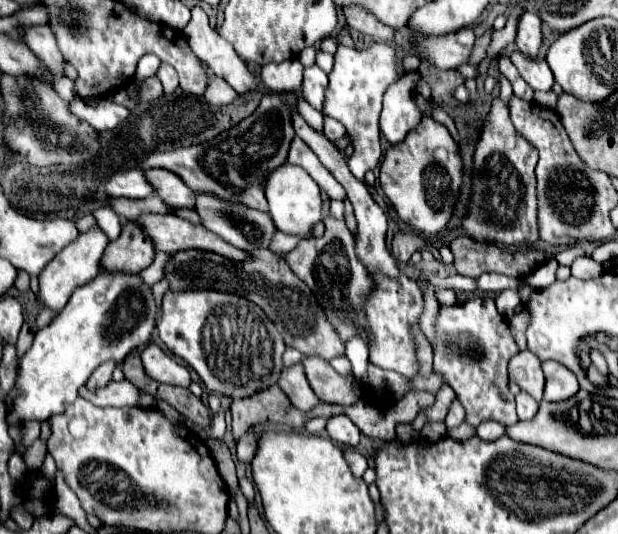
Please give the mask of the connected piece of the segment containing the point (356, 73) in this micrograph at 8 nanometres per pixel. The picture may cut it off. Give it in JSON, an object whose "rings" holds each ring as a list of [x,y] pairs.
{"rings":[[[372,43],[370,49],[358,51],[344,45],[338,45],[338,51],[334,55],[334,69],[328,75],[328,89],[322,113],[326,117],[334,117],[340,121],[346,131],[354,139],[354,153],[348,157],[348,167],[352,175],[360,181],[364,181],[364,173],[368,169],[374,169],[383,155],[380,142],[380,129],[378,126],[378,115],[382,107],[382,95],[388,85],[400,79],[402,67],[396,59],[394,47],[386,43]]]}

